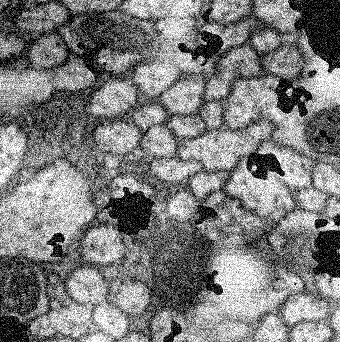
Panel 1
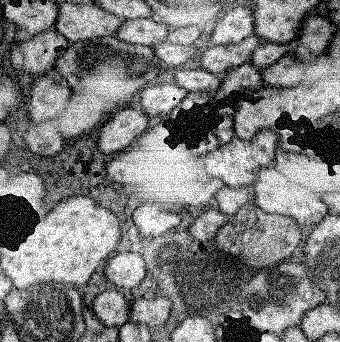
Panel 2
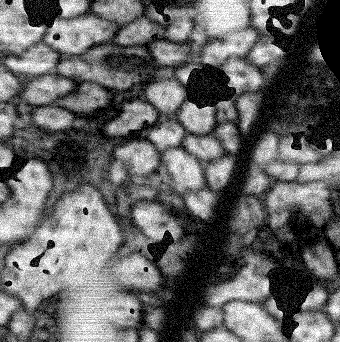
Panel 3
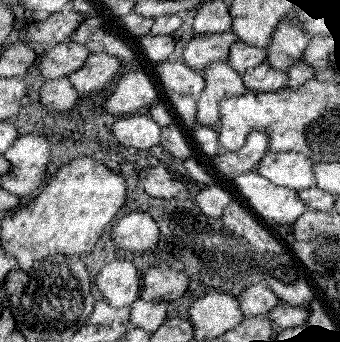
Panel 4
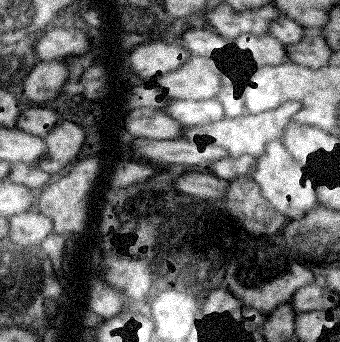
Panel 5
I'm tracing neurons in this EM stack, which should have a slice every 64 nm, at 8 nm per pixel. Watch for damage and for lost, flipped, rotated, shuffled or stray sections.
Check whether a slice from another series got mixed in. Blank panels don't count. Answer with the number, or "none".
none

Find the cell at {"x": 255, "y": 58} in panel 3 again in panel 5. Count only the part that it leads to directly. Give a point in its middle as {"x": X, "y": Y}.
{"x": 289, "y": 33}

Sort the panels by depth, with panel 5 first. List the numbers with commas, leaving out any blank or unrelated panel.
5, 1, 2, 4, 3

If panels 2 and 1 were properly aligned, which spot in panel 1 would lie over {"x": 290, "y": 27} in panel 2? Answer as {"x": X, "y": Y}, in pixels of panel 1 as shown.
{"x": 282, "y": 17}

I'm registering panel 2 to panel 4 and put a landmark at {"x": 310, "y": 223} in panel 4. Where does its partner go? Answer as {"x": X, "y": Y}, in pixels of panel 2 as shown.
{"x": 324, "y": 227}

